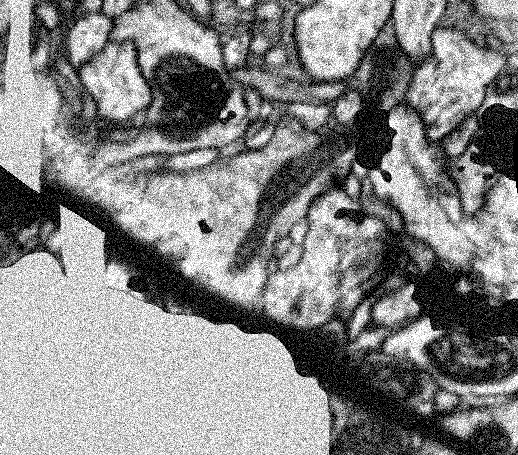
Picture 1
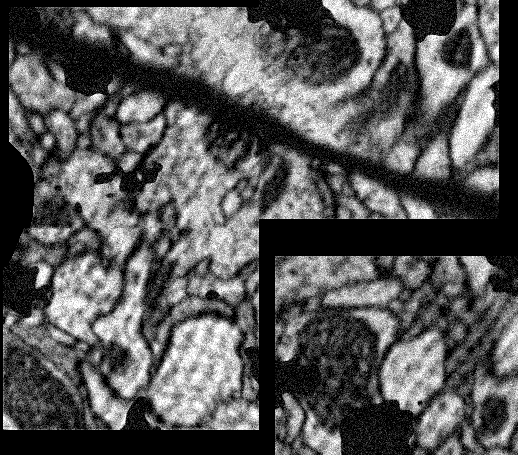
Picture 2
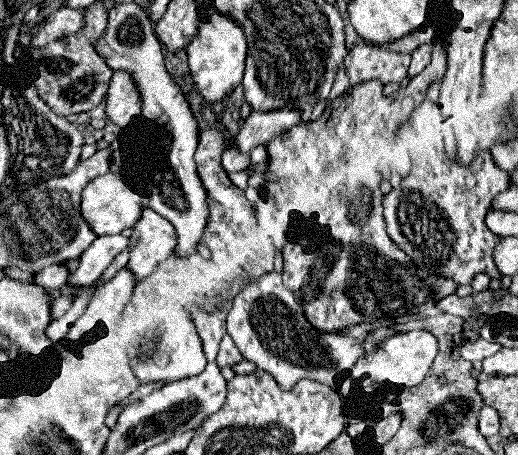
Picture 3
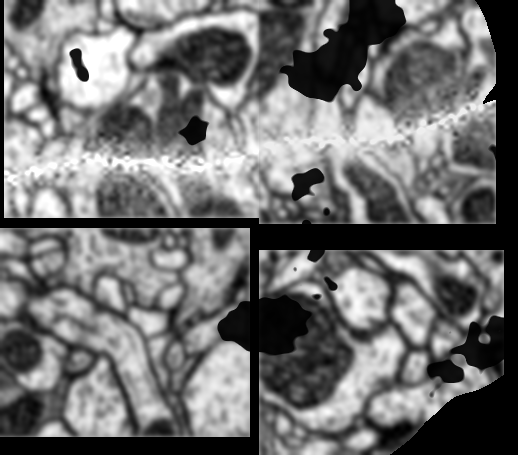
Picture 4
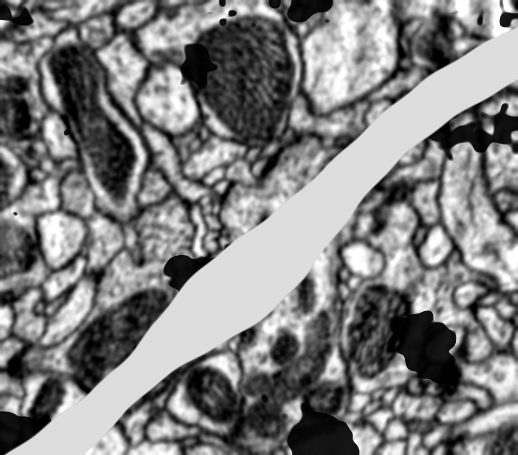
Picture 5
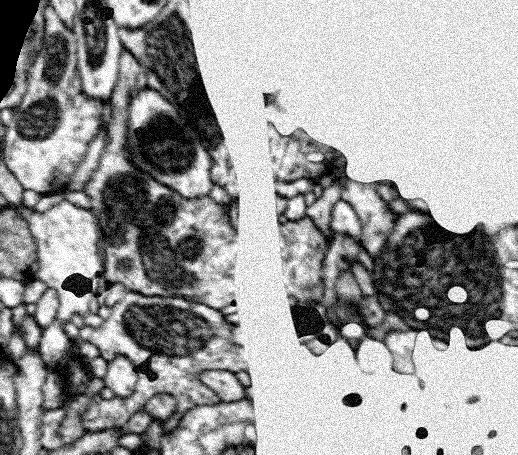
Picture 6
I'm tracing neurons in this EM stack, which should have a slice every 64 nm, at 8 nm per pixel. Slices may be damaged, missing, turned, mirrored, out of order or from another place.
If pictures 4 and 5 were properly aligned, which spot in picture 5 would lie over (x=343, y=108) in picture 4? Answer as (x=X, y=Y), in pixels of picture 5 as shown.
(x=81, y=267)

